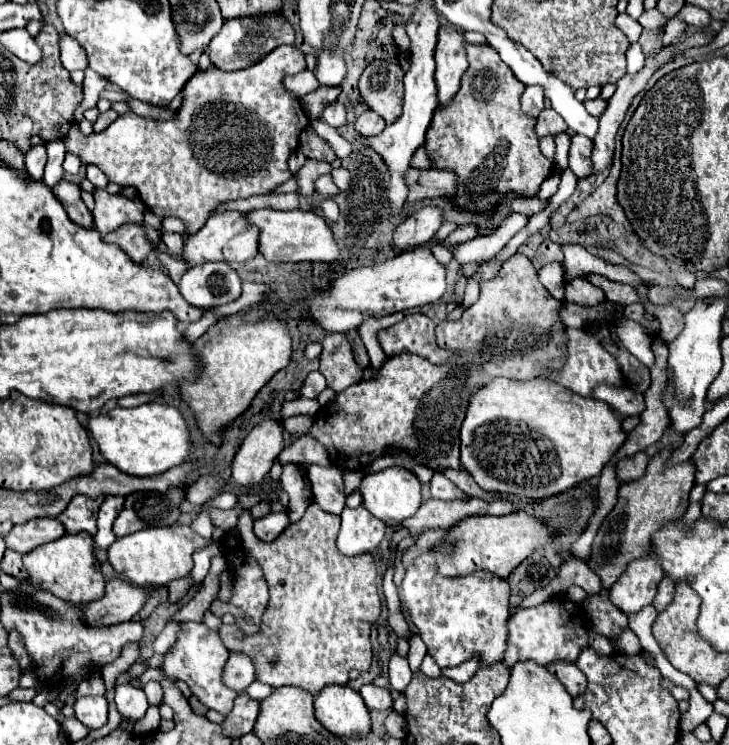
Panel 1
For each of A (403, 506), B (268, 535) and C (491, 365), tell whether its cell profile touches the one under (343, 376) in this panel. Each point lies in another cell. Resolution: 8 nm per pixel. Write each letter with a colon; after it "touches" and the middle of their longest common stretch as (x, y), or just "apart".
A: apart
B: apart
C: touches (349, 386)

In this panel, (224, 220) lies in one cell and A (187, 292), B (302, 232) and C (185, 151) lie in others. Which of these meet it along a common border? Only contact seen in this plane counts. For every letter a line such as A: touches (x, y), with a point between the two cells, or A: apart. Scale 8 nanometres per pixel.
A: touches (211, 261)
B: touches (256, 227)
C: touches (202, 226)

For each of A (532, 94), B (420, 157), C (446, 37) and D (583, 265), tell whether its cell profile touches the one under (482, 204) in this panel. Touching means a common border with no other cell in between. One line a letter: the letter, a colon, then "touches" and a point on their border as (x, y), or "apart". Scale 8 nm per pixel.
A: touches (521, 107)
B: touches (427, 156)
C: touches (460, 78)
D: apart

